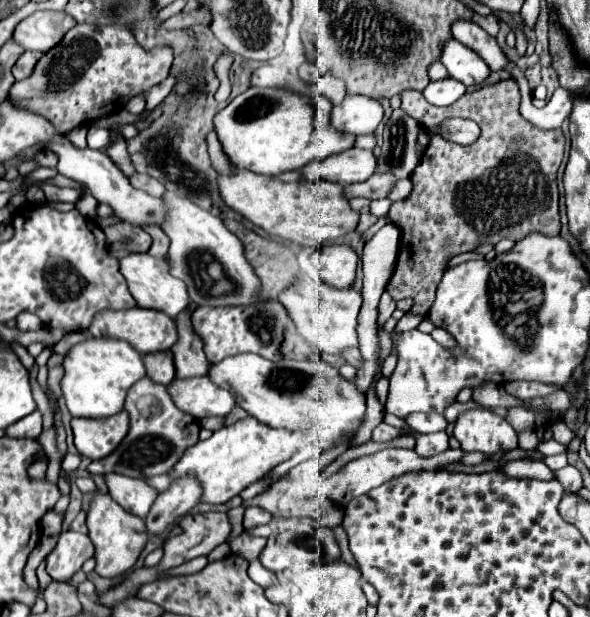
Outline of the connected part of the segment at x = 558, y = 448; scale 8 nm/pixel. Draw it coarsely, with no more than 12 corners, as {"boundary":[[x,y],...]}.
{"boundary":[[542,440],[538,444],[544,456],[566,452],[564,444],[556,440]]}

